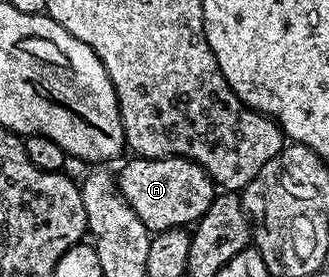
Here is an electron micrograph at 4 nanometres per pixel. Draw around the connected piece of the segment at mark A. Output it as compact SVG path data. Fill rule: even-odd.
M131 157L131 160L117 171L117 186L125 202L141 217L147 230L168 231L174 227L190 228L205 217L209 205L213 205L217 194L215 182L197 165L188 159L161 157L144 159Z

